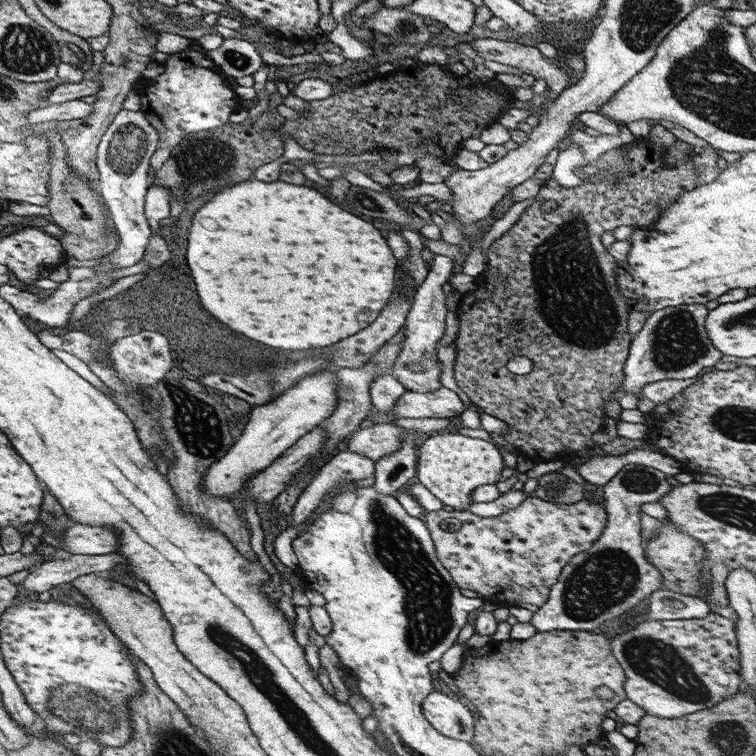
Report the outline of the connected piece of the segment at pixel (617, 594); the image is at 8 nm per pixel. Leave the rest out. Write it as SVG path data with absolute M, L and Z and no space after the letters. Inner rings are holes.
M627 464L602 486L603 508L607 513L605 528L585 552L570 558L561 569L547 600L533 612L528 622L536 632L591 631L661 588L661 574L647 562L639 538L639 506L645 502L659 502L659 497L671 489L665 478L666 474L655 468Z

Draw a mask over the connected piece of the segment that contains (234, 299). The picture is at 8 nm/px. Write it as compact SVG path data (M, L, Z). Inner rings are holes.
M257 180L243 182L243 184L231 186L227 190L221 190L205 206L201 206L195 212L191 226L189 226L185 262L187 262L189 272L197 286L197 294L199 294L197 298L201 300L203 308L209 314L213 314L221 324L227 324L229 328L233 328L235 332L241 332L243 336L247 336L251 340L263 342L273 348L283 348L283 350L321 348L321 346L335 344L335 342L363 330L367 324L371 324L379 316L385 302L389 302L389 296L393 290L393 276L395 276L395 258L377 228L373 228L371 224L363 222L361 218L341 210L339 206L331 204L327 198L323 198L319 192L315 192L311 188L283 184L283 182L265 184L265 182L257 182Z

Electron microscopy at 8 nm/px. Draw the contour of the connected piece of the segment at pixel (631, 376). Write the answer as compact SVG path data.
M681 304L653 312L641 330L629 343L628 355L623 363L621 388L627 394L642 398L641 388L657 380L696 379L711 370L719 360L721 351L715 349L705 333L704 323L708 311L703 304Z

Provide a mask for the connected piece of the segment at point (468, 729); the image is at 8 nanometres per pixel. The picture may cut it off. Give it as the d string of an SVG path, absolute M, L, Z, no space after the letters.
M436 690L420 704L422 716L441 735L468 742L473 738L476 716L465 705Z

